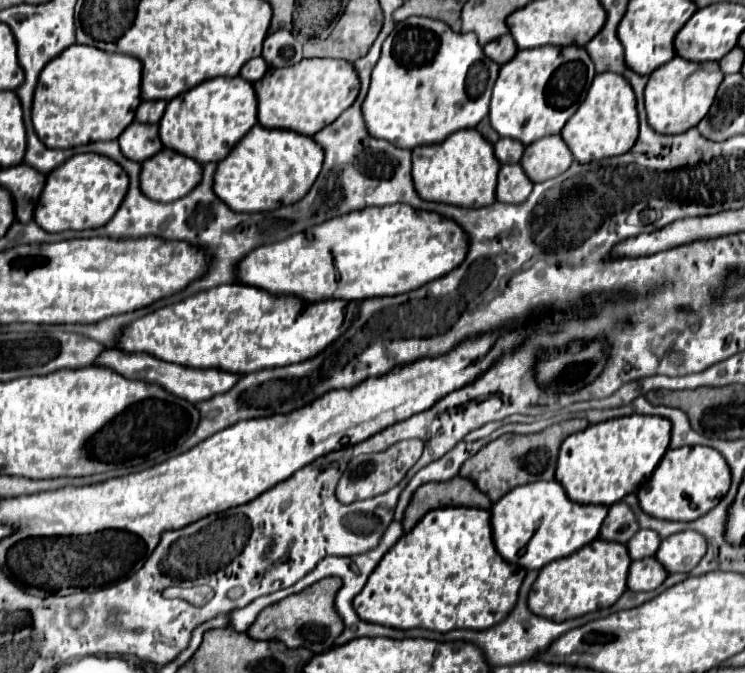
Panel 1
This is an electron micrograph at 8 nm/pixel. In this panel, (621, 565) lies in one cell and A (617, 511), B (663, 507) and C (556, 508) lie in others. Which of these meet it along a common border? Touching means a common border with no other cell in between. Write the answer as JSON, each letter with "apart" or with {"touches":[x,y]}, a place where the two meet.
{"A":{"touches":[611,540]},"B":"apart","C":{"touches":[568,555]}}

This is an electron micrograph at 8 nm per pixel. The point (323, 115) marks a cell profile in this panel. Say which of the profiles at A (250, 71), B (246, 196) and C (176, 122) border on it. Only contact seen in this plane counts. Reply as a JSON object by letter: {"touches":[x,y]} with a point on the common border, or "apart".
{"A":{"touches":[262,77]},"B":{"touches":[285,129]},"C":{"touches":[257,102]}}

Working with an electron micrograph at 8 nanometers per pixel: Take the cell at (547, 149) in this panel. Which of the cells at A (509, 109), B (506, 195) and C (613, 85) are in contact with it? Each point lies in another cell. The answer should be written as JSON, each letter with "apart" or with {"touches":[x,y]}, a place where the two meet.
{"A":{"touches":[542,137]},"B":{"touches":[526,173]},"C":{"touches":[567,146]}}

